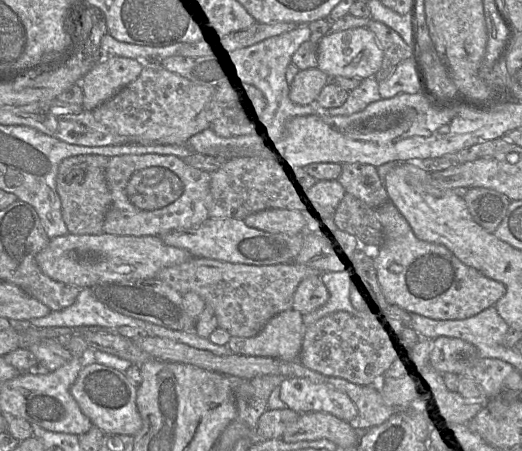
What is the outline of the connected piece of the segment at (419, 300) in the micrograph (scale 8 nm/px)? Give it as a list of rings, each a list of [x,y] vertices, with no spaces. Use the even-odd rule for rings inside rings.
[[[391,201],[377,208],[377,217],[384,233],[384,242],[376,257],[378,272],[388,296],[393,302],[400,304],[404,310],[436,320],[461,320],[495,306],[506,293],[503,283],[490,279],[475,268],[462,263],[443,245],[418,239],[407,220]]]

